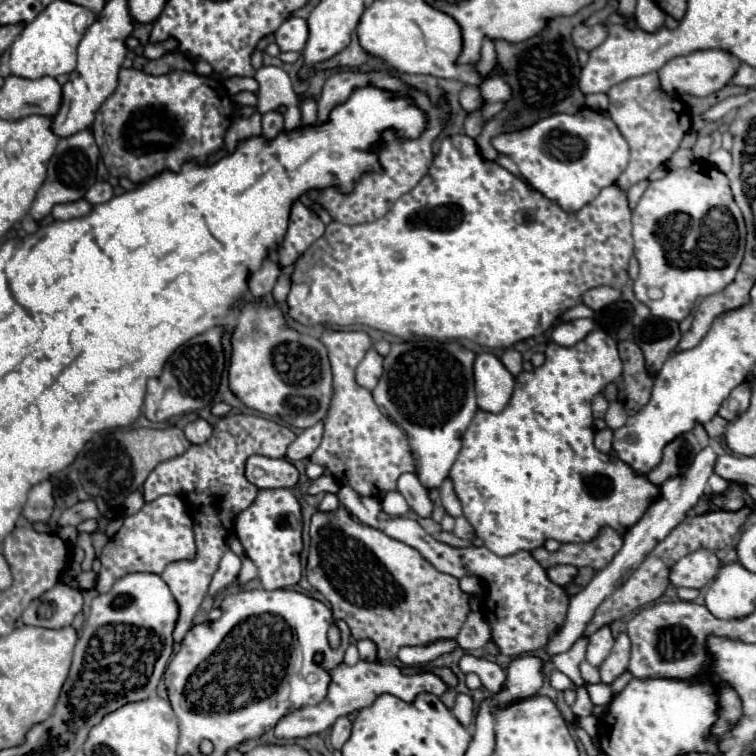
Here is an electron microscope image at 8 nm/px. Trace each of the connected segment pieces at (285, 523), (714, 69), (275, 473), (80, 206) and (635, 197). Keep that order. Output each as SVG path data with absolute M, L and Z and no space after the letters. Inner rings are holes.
M258 490L250 508L236 518L236 536L242 542L246 556L256 564L264 590L288 588L300 582L302 564L302 508L292 490Z
M698 50L688 56L678 56L674 60L668 60L658 70L660 90L664 94L668 94L670 98L680 98L682 94L710 96L712 92L718 92L720 88L724 88L728 84L728 80L734 76L738 66L740 66L740 60L722 50Z
M250 456L246 460L246 480L258 488L294 488L298 478L296 466L286 458Z
M76 200L76 202L68 202L68 204L56 204L52 208L52 216L56 220L70 220L70 218L78 218L78 216L86 216L86 212L90 212L92 204L88 204L86 200Z
M644 180L642 184L634 184L634 188L630 188L630 190L628 190L628 204L630 204L630 210L634 210L634 208L636 208L636 204L638 204L638 200L640 200L640 196L642 196L642 192L646 190L646 186L648 186L648 182Z

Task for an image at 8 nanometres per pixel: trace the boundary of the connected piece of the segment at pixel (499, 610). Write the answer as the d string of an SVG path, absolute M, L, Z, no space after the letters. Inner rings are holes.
M350 488L338 490L340 502L362 522L374 528L380 528L390 538L396 538L412 548L416 548L434 568L440 572L452 574L456 578L464 578L464 574L478 576L486 584L486 620L492 628L492 640L500 648L502 654L508 656L522 656L526 652L534 652L544 648L550 636L556 632L556 628L564 622L566 610L568 610L568 594L564 588L554 584L546 570L532 558L530 552L516 552L510 556L496 556L486 546L468 546L468 548L452 548L444 542L434 540L430 534L424 532L424 528L406 516L390 518L390 520L378 520L378 500L362 498L356 492L350 492Z

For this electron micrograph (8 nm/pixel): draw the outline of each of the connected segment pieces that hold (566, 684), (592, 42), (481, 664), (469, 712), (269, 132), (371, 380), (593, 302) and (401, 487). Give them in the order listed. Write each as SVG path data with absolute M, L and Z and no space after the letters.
M558 670L550 672L550 686L556 690L566 690L566 688L574 688L574 684L570 684L570 678Z
M598 24L598 26L576 26L574 32L572 32L572 42L576 48L582 48L582 50L594 50L598 44L602 44L602 40L606 38L606 26L604 24Z
M464 654L460 658L460 670L464 674L468 672L474 672L480 676L482 680L482 686L488 688L492 694L498 694L502 688L504 688L504 682L506 682L506 672L492 660L486 660L486 658L474 658L474 656L468 656Z
M458 694L456 704L454 704L454 708L452 708L452 714L454 714L454 716L456 716L464 726L468 726L468 724L472 722L472 718L474 718L472 698L466 696L466 694Z
M270 110L262 116L262 136L274 138L284 128L284 116L280 110Z
M374 348L368 350L368 354L364 356L364 360L362 360L362 362L358 364L358 368L356 368L356 380L358 380L360 386L372 390L372 388L378 384L382 372L384 372L382 360L384 360L384 358L382 358Z
M600 286L600 288L590 288L584 296L582 296L582 302L592 308L592 310L600 310L608 304L612 304L614 300L620 298L620 292L614 290L614 288L606 288L606 286Z
M402 474L398 478L398 492L406 498L408 506L420 516L420 518L432 518L434 504L428 496L428 490L420 484L420 480L414 474Z

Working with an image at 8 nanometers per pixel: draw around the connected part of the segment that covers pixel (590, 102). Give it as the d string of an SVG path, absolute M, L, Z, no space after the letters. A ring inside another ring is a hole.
M590 94L590 96L586 96L586 106L596 112L606 112L608 110L608 96L606 94Z

